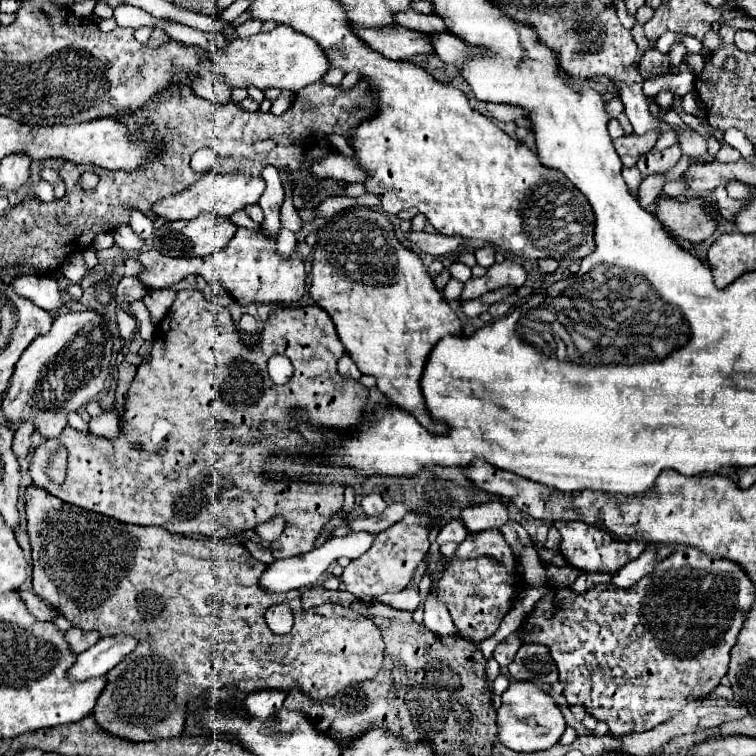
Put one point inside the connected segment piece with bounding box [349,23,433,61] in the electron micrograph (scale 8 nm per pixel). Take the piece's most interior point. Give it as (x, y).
(397, 43)

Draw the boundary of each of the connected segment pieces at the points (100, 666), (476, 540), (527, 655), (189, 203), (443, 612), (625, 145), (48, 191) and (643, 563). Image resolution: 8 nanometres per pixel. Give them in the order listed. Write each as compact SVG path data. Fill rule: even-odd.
M129 635L105 637L77 657L77 663L69 669L69 677L83 681L83 679L105 675L127 655L131 655L135 647L137 647L135 637L129 637Z
M499 529L471 533L463 543L459 543L451 561L463 561L463 559L475 559L475 557L497 559L501 565L507 567L509 573L513 571L513 551Z
M525 643L509 665L509 673L515 681L531 681L537 685L557 681L557 665L549 649L541 643Z
M207 173L203 179L193 183L193 187L169 195L153 205L153 213L161 221L177 221L177 219L195 219L203 211L215 211L219 215L231 217L235 211L245 209L247 205L255 205L265 191L265 181L261 177L251 175L239 175L239 173Z
M429 593L423 601L423 611L425 611L425 617L423 617L423 623L425 627L429 627L429 631L433 633L439 633L439 635L451 635L457 631L457 627L453 625L451 621L451 615L449 615L449 609L443 605L441 599L437 599L433 593Z
M647 131L645 135L627 135L627 137L621 137L621 139L615 139L615 149L623 161L625 167L633 167L639 159L641 153L649 151L651 147L655 147L659 139L659 133L657 131Z
M45 180L33 184L32 191L34 195L43 202L53 201L53 199L55 199L53 186Z
M649 543L647 549L641 553L639 559L623 565L619 571L613 573L611 583L621 587L621 589L629 589L633 587L643 575L649 575L657 565L657 543Z

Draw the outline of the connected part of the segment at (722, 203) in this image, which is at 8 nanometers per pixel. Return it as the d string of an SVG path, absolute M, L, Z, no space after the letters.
M717 187L711 195L713 195L715 201L719 203L719 209L721 209L721 215L725 217L725 221L735 223L735 217L737 217L737 213L745 207L745 203L743 203L743 201L737 201L737 199L731 199L723 187Z

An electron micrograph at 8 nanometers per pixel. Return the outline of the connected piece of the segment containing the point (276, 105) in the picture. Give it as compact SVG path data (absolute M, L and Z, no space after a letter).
M281 91L281 95L273 101L271 111L273 111L275 115L281 115L283 111L287 111L287 109L289 109L289 105L291 105L293 97L295 97L295 93L293 93L293 91Z

